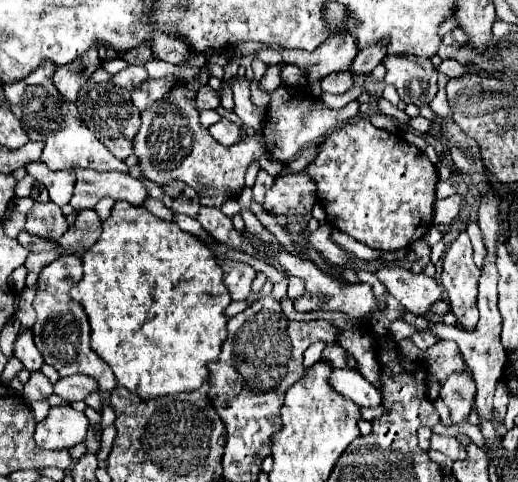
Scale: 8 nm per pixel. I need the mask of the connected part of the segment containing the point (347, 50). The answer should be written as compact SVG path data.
M329 37L325 45L317 47L315 51L303 49L275 50L271 48L257 52L255 59L260 59L267 66L277 63L297 65L301 71L307 73L307 79L321 79L335 71L349 69L353 57L357 55L357 47L353 37Z

